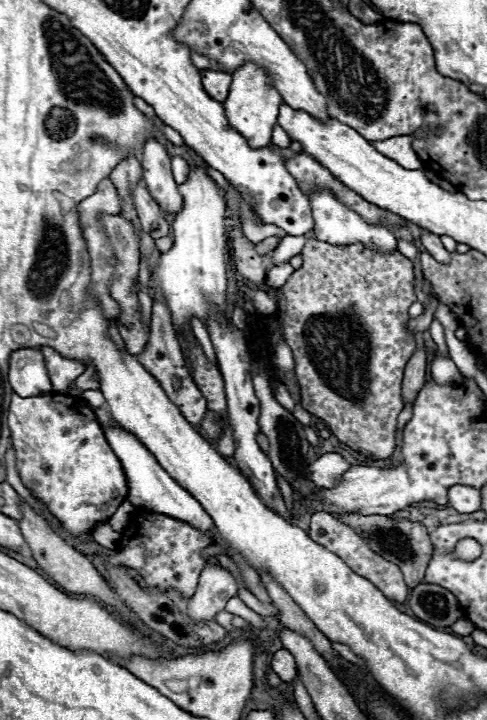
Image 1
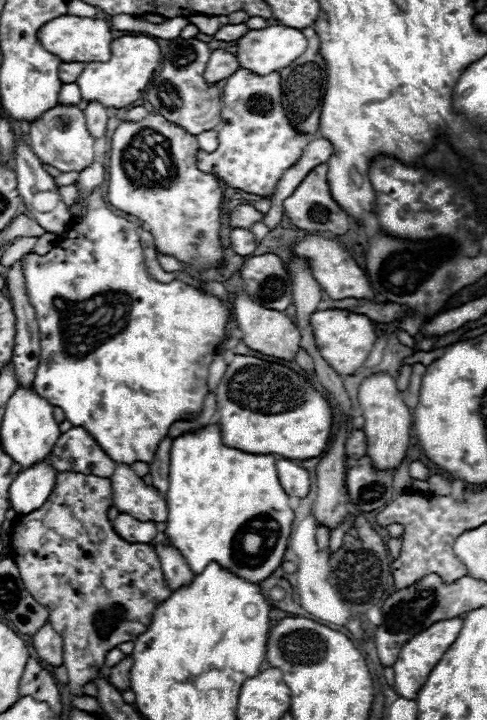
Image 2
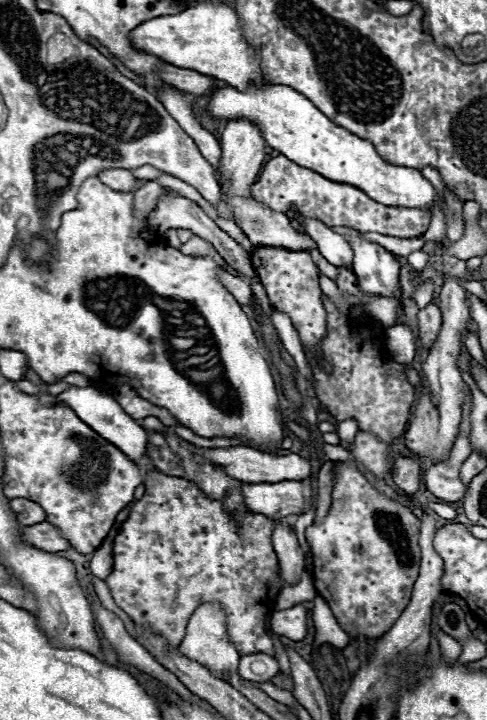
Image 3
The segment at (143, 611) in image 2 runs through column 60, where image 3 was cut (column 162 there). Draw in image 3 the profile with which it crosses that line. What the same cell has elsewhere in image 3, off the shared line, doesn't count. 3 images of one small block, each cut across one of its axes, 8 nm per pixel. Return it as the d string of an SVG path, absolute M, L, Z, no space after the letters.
M150 470L144 476L146 492L130 508L120 532L114 538L114 570L106 578L112 598L120 610L124 610L138 626L148 626L150 632L162 634L170 648L176 648L184 634L192 612L206 602L218 602L226 612L228 636L238 654L274 654L274 644L266 628L266 618L284 588L284 580L278 572L278 560L272 548L272 520L262 514L246 512L240 520L224 512L220 500L208 500L196 484L166 476L158 470Z

